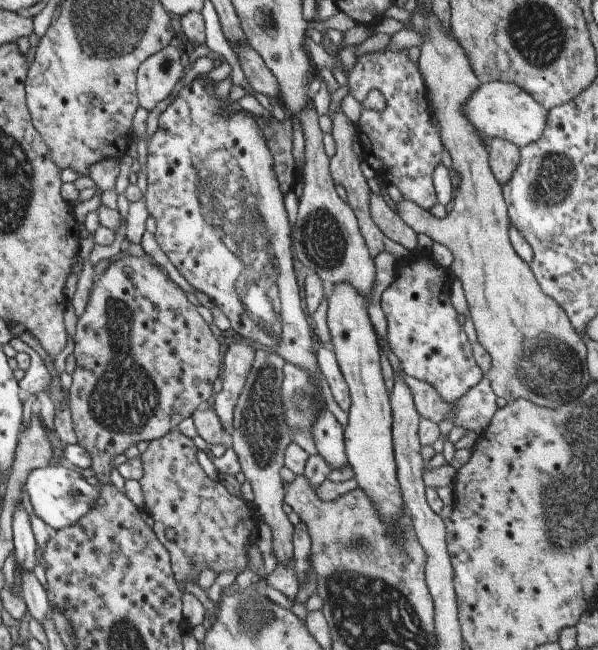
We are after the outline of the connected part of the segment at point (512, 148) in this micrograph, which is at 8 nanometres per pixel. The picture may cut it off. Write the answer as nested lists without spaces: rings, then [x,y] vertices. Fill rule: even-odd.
[[[490,138],[486,140],[485,145],[489,152],[489,164],[494,178],[501,186],[504,186],[512,178],[518,162],[520,162],[519,147],[502,138]]]

